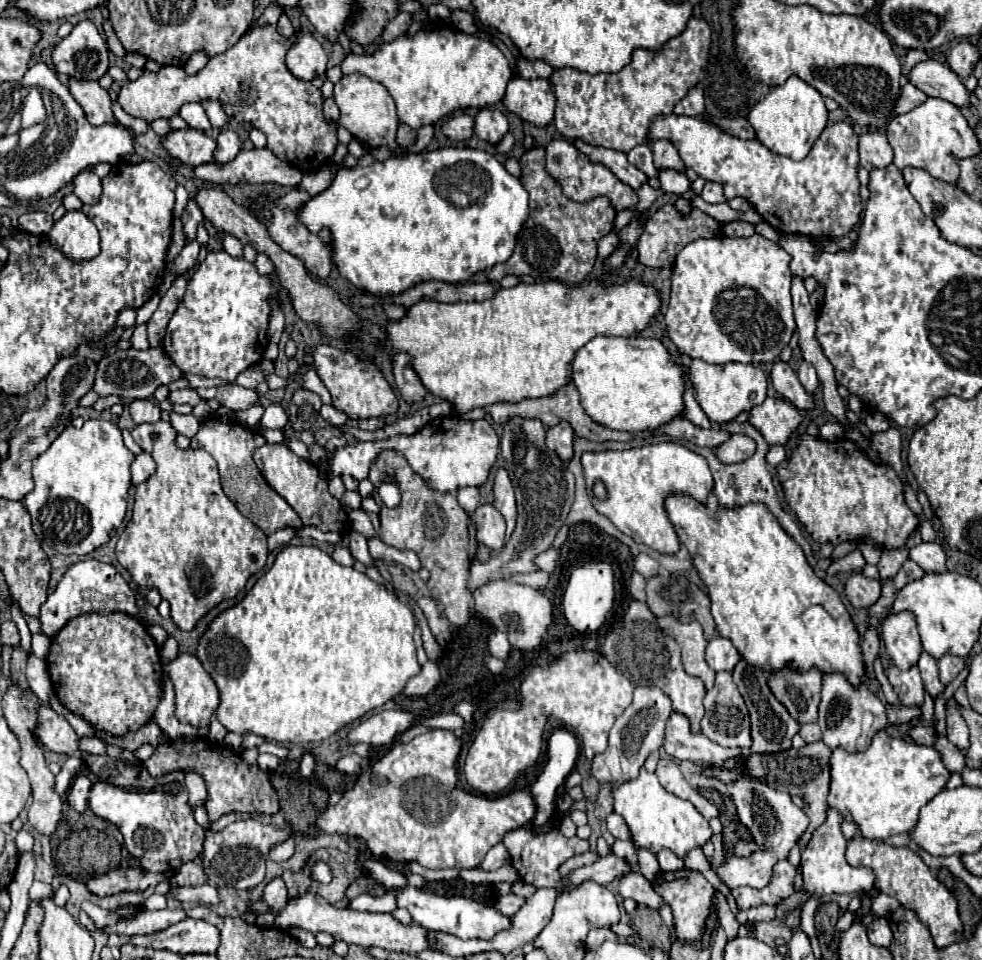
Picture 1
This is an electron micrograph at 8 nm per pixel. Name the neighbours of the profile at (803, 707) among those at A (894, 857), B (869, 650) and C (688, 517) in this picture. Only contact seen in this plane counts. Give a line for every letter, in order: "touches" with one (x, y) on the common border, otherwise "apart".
A: apart
B: apart
C: touches (797, 669)

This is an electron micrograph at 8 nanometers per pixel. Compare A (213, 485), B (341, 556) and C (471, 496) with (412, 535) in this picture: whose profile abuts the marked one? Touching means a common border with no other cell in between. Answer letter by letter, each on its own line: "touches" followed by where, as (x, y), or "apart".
A: apart
B: apart
C: touches (460, 505)

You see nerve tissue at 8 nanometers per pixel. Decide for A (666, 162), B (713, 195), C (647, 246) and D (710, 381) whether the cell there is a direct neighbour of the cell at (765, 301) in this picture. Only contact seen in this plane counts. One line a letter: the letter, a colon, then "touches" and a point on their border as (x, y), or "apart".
A: apart
B: apart
C: touches (692, 241)
D: touches (725, 363)

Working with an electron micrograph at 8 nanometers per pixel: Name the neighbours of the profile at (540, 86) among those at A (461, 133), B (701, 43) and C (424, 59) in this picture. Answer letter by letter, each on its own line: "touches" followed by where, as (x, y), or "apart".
A: apart
B: touches (555, 99)
C: touches (506, 87)

